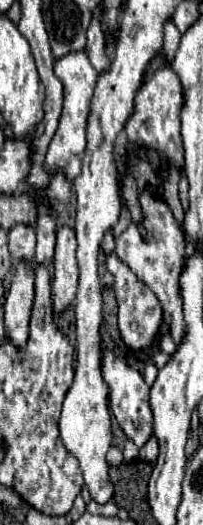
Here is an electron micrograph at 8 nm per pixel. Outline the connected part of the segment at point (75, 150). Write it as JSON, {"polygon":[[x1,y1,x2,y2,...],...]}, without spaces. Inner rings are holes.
{"polygon":[[73,51,73,53,63,55,61,59,55,61,53,69,55,69,55,75,63,83,65,101,63,101,63,113,59,119,57,133,55,133,53,143,49,145,49,151,45,157,45,167,49,167,49,171,53,171,53,173,63,171,69,179,75,179,81,171,81,161,83,161,83,153,85,153,85,145,87,145,85,127,87,127,87,117,89,117,91,95,93,95,93,89,97,83,97,71,89,63,89,57,85,51]]}

